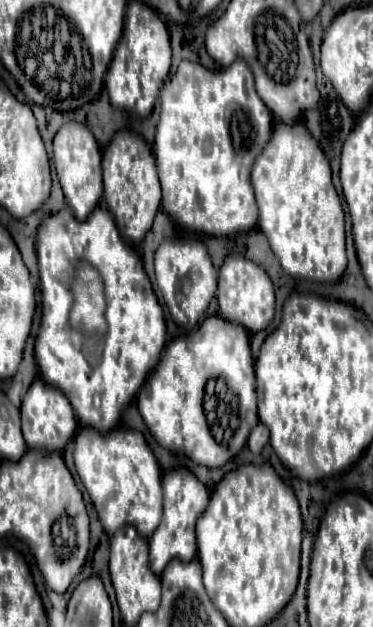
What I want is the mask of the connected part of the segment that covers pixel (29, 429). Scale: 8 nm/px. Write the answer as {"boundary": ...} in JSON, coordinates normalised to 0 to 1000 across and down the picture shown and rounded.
{"boundary":[[[97,603],[86,609],[86,616],[75,619],[64,638],[59,638],[59,648],[54,648],[54,657],[59,657],[59,692],[64,692],[64,702],[75,708],[75,715],[91,715],[91,718],[172,718],[177,705],[188,702],[188,695],[198,692],[204,686],[204,663],[198,663],[198,654],[193,654],[193,644],[177,638],[177,632],[129,616],[118,606]]]}

